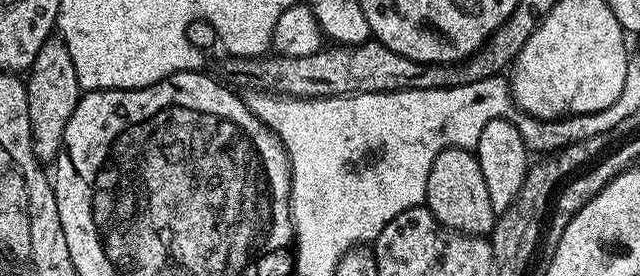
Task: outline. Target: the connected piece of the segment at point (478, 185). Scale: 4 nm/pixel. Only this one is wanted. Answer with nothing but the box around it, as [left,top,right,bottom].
[426,148,497,238]

